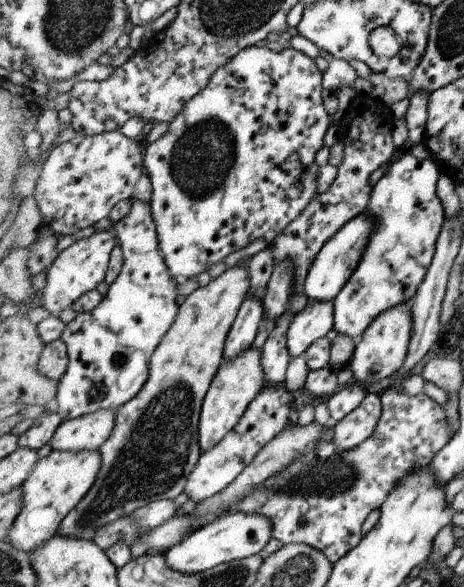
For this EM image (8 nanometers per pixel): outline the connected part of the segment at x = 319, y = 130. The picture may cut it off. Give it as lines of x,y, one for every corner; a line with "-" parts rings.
258,44
238,53
226,66
214,72
208,86
186,103
181,114
169,124
165,135
148,144
146,149
146,170
151,178
153,194
151,206
154,220
157,222
158,238
161,241
162,254
166,256
166,264
170,268
174,280
179,283
196,279
198,274
210,270
218,262
226,260
232,252
238,252
250,242
266,240
270,246
278,235
296,221
309,207
310,202
318,196
318,164
316,154
324,148
326,132
332,124
330,113
326,112
323,99
323,72
318,70
314,59
299,52
295,46
281,47
278,52
267,48
266,44

